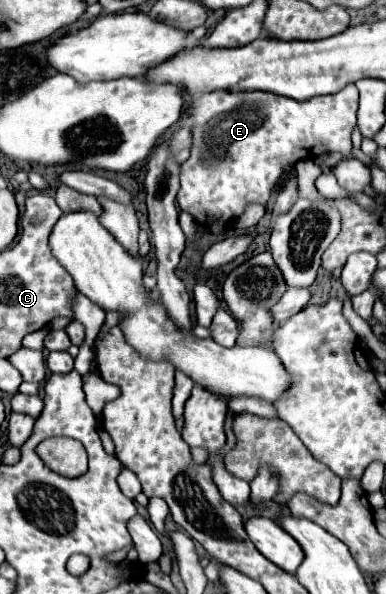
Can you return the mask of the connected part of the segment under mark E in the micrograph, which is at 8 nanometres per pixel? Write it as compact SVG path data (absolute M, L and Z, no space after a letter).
M354 84L344 86L340 92L330 96L314 96L310 100L292 100L286 96L278 96L272 92L228 92L214 90L202 94L192 102L190 116L194 118L194 144L190 158L182 164L180 182L182 188L178 192L178 204L184 212L192 214L194 220L208 228L212 220L236 220L242 216L244 208L250 202L268 204L272 188L280 180L286 162L294 164L302 158L314 158L324 152L340 152L348 156L352 150L350 134L356 126L356 110L358 110L358 90Z

